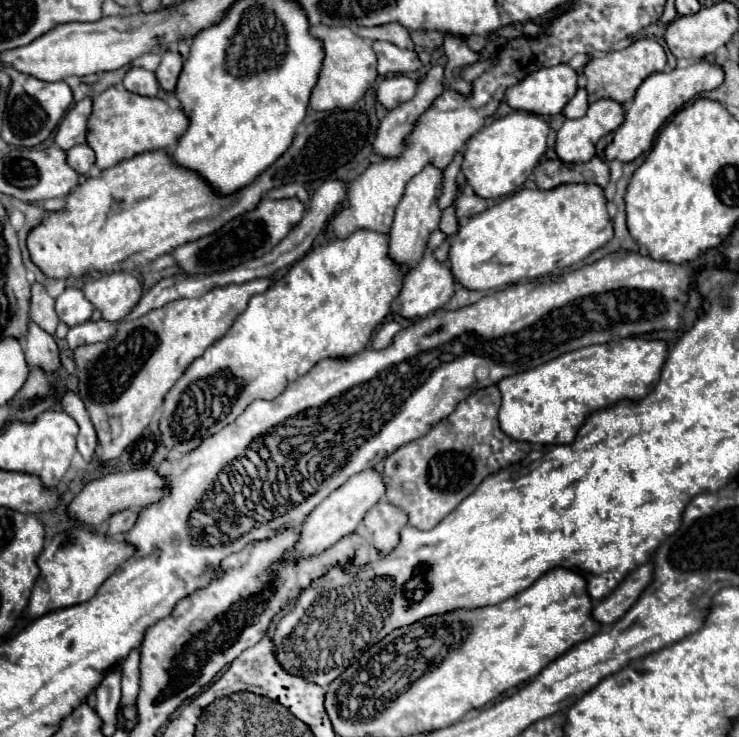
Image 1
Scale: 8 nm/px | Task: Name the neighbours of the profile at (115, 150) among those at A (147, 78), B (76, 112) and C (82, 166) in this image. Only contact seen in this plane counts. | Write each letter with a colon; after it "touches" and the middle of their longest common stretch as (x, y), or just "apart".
A: touches (137, 93)
B: touches (87, 119)
C: touches (93, 152)

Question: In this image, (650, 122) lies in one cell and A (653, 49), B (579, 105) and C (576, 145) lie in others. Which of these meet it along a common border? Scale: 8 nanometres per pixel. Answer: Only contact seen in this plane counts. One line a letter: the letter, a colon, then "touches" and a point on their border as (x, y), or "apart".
A: touches (643, 81)
B: apart
C: touches (622, 122)

